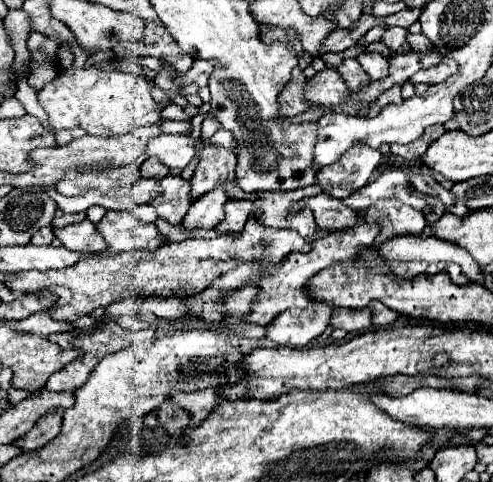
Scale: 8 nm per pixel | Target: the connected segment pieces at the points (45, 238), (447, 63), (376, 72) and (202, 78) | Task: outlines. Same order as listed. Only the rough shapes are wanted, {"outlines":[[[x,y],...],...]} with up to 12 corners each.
{"outlines":[[[39,229],[31,239],[33,245],[51,245],[53,229]],[[453,59],[417,71],[409,81],[437,85],[449,79],[459,65]],[[363,51],[357,61],[371,79],[385,79],[389,61]],[[195,61],[185,75],[177,75],[177,85],[197,83],[205,87],[215,63]]]}

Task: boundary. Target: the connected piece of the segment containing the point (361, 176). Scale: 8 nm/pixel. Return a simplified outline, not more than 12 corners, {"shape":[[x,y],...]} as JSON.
{"shape":[[355,145],[317,171],[331,197],[345,199],[369,183],[379,149]]}

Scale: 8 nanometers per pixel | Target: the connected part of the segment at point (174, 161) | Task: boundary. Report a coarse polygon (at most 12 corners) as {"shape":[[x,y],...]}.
{"shape":[[159,135],[149,141],[169,169],[185,169],[205,139],[189,135]]}

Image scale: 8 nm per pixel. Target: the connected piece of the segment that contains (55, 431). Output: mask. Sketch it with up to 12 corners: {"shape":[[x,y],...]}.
{"shape":[[63,409],[47,413],[25,437],[21,451],[37,451],[61,431]]}

